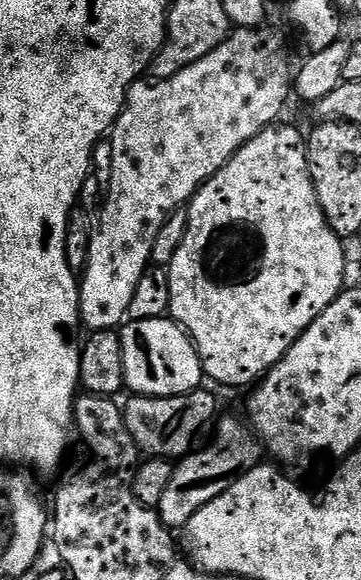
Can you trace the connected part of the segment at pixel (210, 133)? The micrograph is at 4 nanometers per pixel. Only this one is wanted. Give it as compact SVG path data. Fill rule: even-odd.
M235 27L226 40L220 42L220 46L216 46L216 50L212 50L212 54L204 54L204 58L200 58L200 62L192 62L192 66L180 70L180 74L172 74L172 78L167 80L154 80L149 82L150 84L136 82L127 92L126 105L123 106L122 113L114 121L113 129L108 136L108 141L110 140L110 193L106 196L106 209L102 212L102 225L99 228L97 225L96 231L91 235L86 270L80 276L78 301L82 311L82 323L90 332L109 332L117 329L127 319L126 311L132 303L132 293L136 290L136 282L140 282L144 270L151 267L152 246L156 246L156 234L160 234L164 222L168 222L168 218L178 208L189 205L199 188L209 182L249 140L256 138L256 134L271 127L281 117L278 115L285 110L286 99L292 96L290 56L286 53L286 44L282 41L281 34L266 27Z

